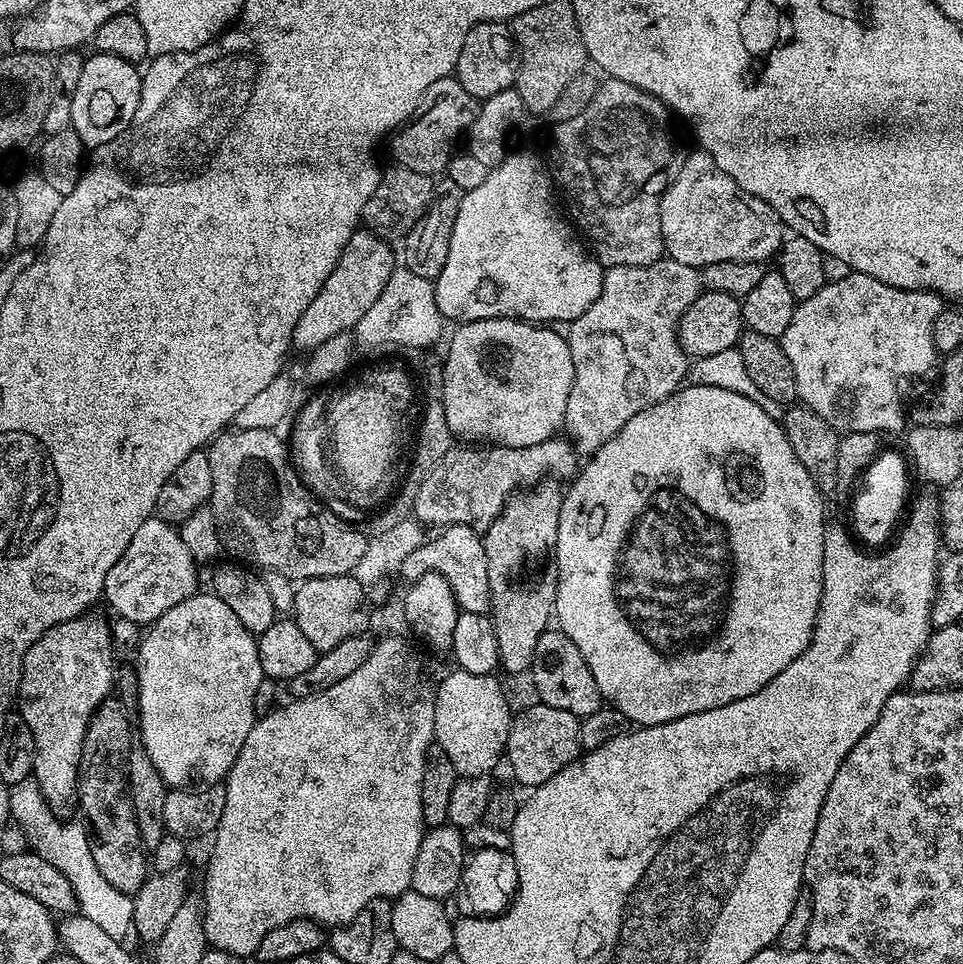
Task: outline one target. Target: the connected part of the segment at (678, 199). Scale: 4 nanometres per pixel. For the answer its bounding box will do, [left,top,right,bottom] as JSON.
[660,150,786,268]

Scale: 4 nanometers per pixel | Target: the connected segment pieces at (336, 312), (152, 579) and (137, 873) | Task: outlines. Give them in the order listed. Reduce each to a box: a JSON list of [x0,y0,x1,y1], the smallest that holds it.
[[292,230,398,354],[104,516,198,626],[78,698,150,894]]

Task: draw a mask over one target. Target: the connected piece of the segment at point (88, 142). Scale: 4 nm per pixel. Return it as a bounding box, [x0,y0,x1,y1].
[70,52,142,150]

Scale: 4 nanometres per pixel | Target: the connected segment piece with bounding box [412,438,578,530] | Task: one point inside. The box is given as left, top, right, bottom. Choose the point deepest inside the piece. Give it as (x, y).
(471, 486)

